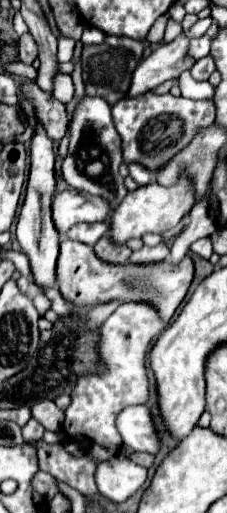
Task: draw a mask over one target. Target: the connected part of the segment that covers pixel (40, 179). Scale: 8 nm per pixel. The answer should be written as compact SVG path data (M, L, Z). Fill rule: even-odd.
M34 116L34 122L36 122L36 128L30 144L30 174L28 174L26 198L16 224L16 238L30 260L32 280L40 288L50 288L56 282L56 258L58 258L58 244L60 244L60 234L58 230L54 230L54 220L50 214L52 198L56 194L56 176L54 176L56 150L54 150L54 142L42 130L42 124L38 122L36 116Z

